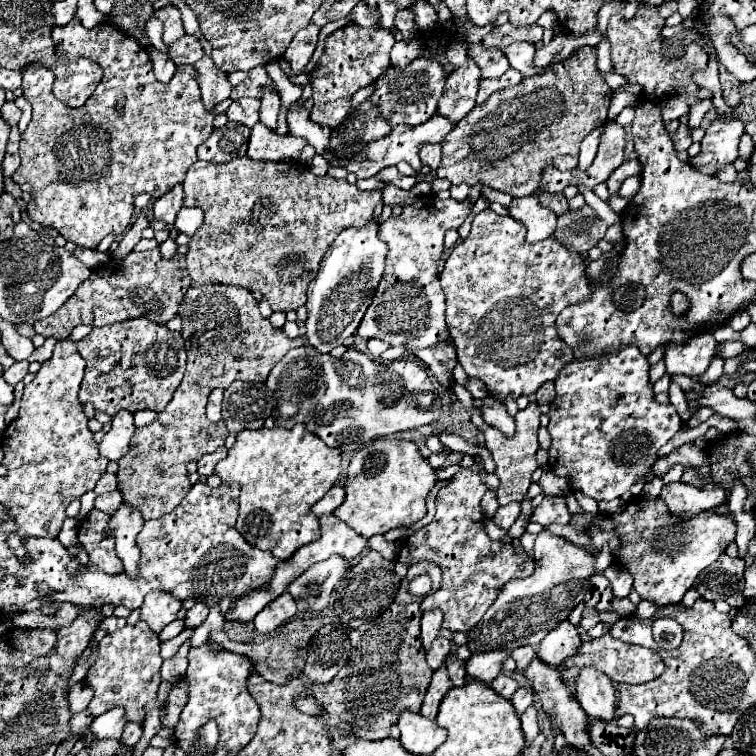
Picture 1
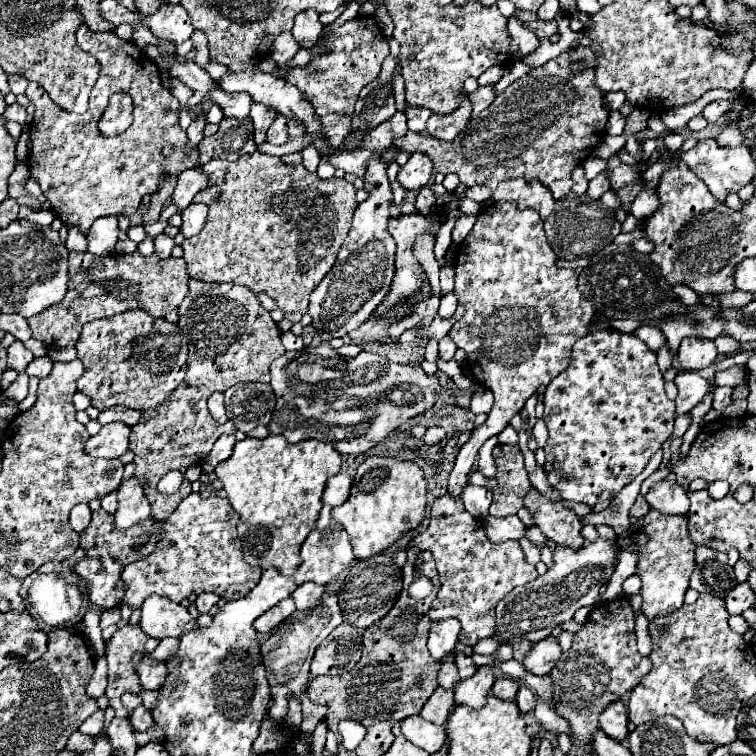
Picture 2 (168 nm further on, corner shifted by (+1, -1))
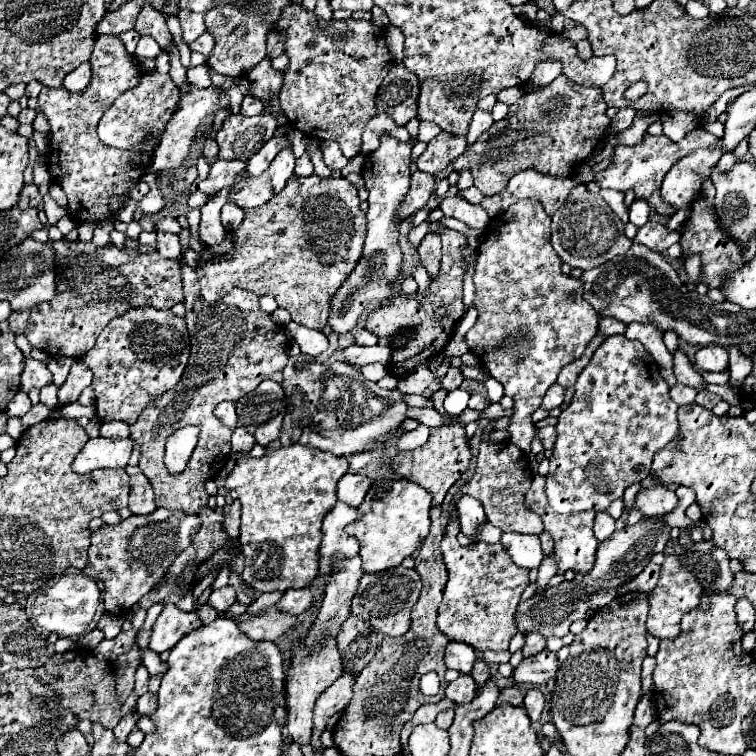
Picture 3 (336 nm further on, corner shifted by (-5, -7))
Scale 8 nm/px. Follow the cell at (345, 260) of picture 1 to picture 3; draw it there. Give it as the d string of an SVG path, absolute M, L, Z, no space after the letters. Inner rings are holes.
M382 134L380 146L366 156L362 176L368 190L368 236L364 244L364 254L354 272L348 276L348 280L338 288L332 306L330 306L330 318L328 326L336 334L352 332L358 324L358 318L364 310L370 310L374 304L386 300L392 296L394 282L398 280L400 268L402 268L402 252L398 246L398 222L396 222L396 210L402 202L404 194L408 192L410 184L410 154L412 144L400 142L388 134Z

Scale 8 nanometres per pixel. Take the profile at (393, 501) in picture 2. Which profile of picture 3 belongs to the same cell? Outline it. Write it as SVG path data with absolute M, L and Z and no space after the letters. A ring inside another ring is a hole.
M386 480L372 484L360 506L362 518L346 526L346 532L356 536L360 542L362 570L366 574L396 568L404 558L418 550L430 530L430 502L430 492L408 480Z

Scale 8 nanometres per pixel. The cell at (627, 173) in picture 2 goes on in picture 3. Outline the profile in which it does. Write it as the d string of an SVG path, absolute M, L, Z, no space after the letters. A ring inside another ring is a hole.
M702 126L694 128L692 132L688 132L680 142L672 142L664 134L662 136L646 134L642 138L642 142L636 144L636 146L618 144L614 148L612 162L608 164L606 170L598 172L594 176L594 180L598 182L600 188L614 188L614 190L620 190L620 192L634 190L636 198L644 198L658 214L672 216L676 212L676 208L668 208L668 204L664 204L664 200L660 200L660 184L662 184L666 172L672 168L672 164L676 164L676 160L682 160L684 156L688 156L690 152L694 152L698 148L720 148L720 146L722 146L722 140L716 138L714 134L706 132Z

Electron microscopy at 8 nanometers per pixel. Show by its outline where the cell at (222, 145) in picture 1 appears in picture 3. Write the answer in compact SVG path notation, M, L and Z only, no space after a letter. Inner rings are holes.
M230 114L216 134L216 142L220 146L218 158L248 160L248 156L254 156L276 134L276 128L278 124L272 114L260 114L252 118Z

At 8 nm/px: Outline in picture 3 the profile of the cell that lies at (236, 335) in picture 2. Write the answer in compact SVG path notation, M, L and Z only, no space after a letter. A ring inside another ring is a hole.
M182 258L180 264L186 324L190 332L190 360L176 388L152 400L152 404L148 404L140 418L130 426L130 438L142 446L138 466L152 482L156 506L198 514L200 508L208 506L210 498L204 484L218 476L230 456L232 430L212 414L214 408L224 400L240 400L242 396L252 392L262 380L272 378L276 382L282 382L282 370L288 362L288 338L284 328L278 326L268 312L260 310L256 294L234 288L222 300L208 304L200 296L196 270L190 268ZM184 424L200 426L200 440L186 470L178 476L172 476L168 474L166 466L162 466L164 442L174 430L182 428Z

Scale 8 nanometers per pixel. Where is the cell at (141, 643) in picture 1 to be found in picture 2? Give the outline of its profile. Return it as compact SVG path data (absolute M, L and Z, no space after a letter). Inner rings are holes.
M128 624L106 642L106 662L108 662L108 688L106 698L108 706L116 710L116 716L126 718L128 712L120 704L120 696L124 692L140 694L144 690L140 676L136 672L136 666L146 656L146 644L148 634L142 632L142 628L136 624Z

